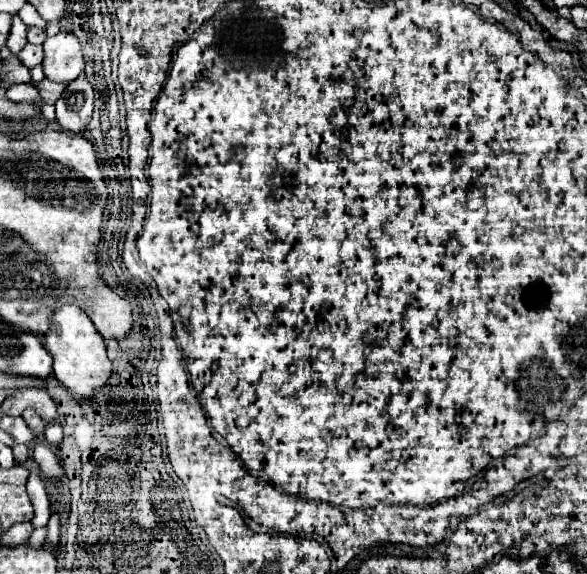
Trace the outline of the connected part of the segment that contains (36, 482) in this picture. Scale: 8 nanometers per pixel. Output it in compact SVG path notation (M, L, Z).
M32 472L28 478L28 484L26 484L26 490L28 490L28 496L30 496L30 500L34 504L34 512L36 512L32 518L32 526L34 528L46 526L48 518L50 518L50 496L46 492L46 482L36 472Z

